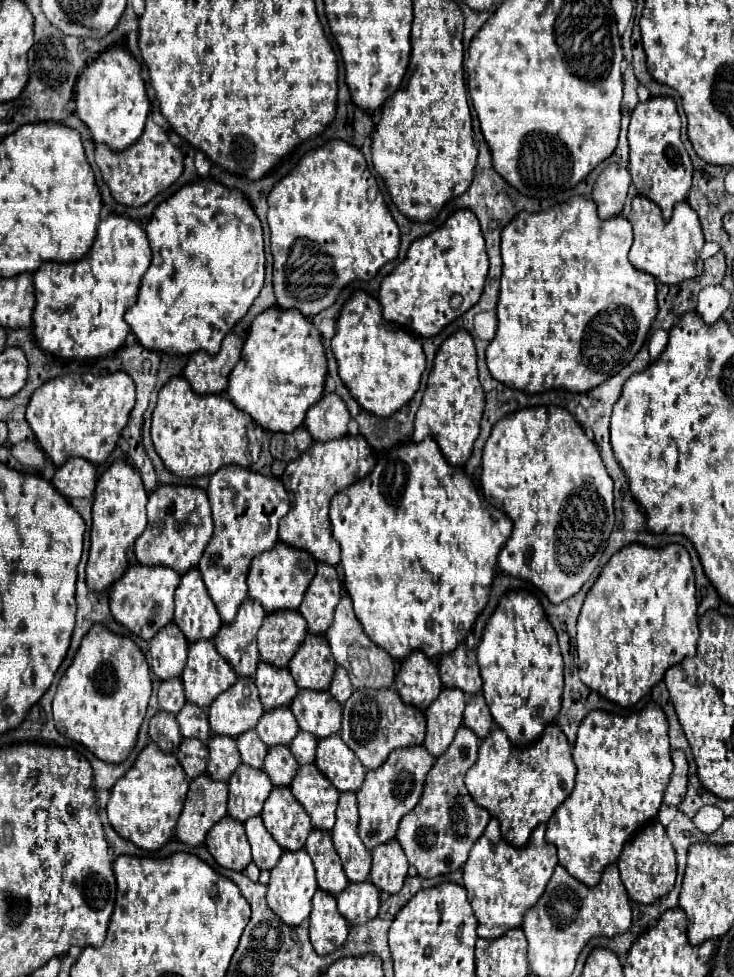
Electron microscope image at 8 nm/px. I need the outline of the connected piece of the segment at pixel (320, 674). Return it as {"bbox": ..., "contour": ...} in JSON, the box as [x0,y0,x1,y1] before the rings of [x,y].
{"bbox":[288,632,336,690],"contour":[[[308,632],[304,642],[292,656],[288,670],[294,676],[298,688],[308,690],[328,690],[334,676],[336,662],[332,658],[330,646],[322,634]]]}

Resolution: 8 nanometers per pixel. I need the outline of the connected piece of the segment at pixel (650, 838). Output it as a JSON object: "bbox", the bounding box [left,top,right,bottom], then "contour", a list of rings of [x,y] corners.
{"bbox":[616,820,676,904],"contour":[[[652,820],[650,824],[646,824],[622,850],[618,862],[616,862],[618,870],[620,870],[620,878],[626,886],[628,896],[634,902],[640,904],[652,904],[658,898],[662,898],[664,894],[668,894],[674,888],[674,880],[676,880],[676,856],[674,856],[674,848],[668,840],[666,828],[660,824],[660,820]]]}

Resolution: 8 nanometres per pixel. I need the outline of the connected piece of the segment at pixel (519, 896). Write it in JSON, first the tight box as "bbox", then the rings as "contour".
{"bbox":[464,818,558,940],"contour":[[[490,818],[484,834],[474,842],[464,872],[464,886],[468,890],[468,902],[478,918],[478,936],[492,940],[510,928],[522,926],[522,916],[542,896],[554,866],[558,864],[556,846],[544,838],[546,824],[538,824],[526,846],[510,846],[500,834],[500,824]]]}

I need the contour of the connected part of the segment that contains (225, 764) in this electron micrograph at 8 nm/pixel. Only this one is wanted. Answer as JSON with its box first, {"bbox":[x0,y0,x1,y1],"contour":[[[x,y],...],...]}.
{"bbox":[208,734,240,780],"contour":[[[212,734],[208,744],[208,774],[214,780],[228,780],[240,766],[240,754],[234,738]]]}

